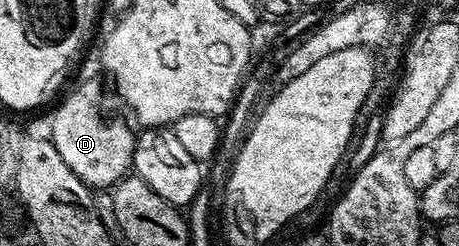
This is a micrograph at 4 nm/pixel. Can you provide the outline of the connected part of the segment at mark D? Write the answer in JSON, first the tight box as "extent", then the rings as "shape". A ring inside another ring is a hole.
{"extent":[47,82,135,191],"shape":[[[97,82],[83,83],[62,100],[61,107],[53,114],[53,123],[47,134],[55,148],[59,148],[59,156],[63,156],[67,168],[71,168],[71,172],[94,191],[108,191],[130,173],[135,130],[117,118],[108,122],[101,115],[101,86]]]}

